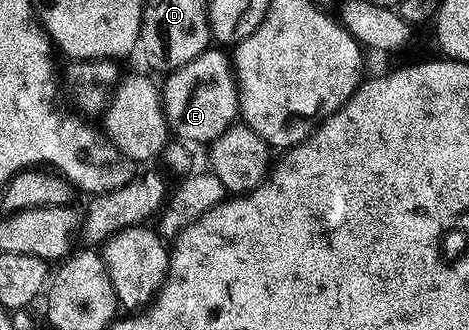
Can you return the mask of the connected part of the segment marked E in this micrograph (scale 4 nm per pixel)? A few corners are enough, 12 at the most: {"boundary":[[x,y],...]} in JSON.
{"boundary":[[208,48],[166,75],[163,116],[180,143],[236,121],[233,66]]}

